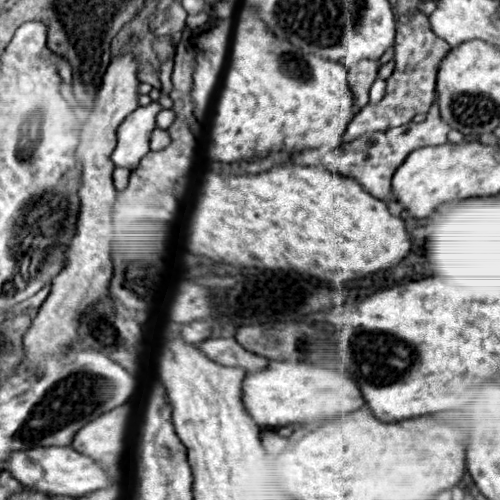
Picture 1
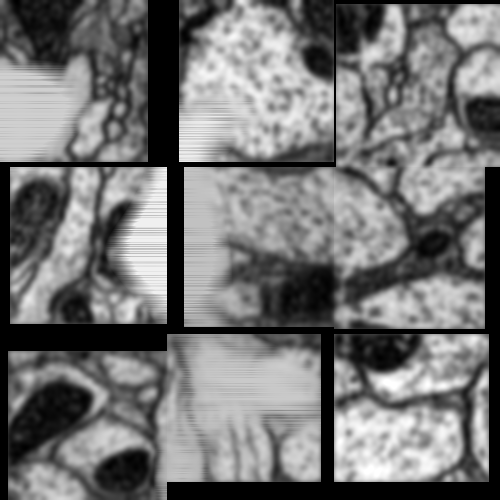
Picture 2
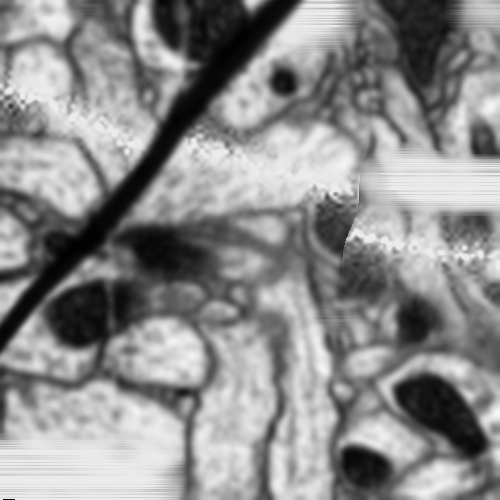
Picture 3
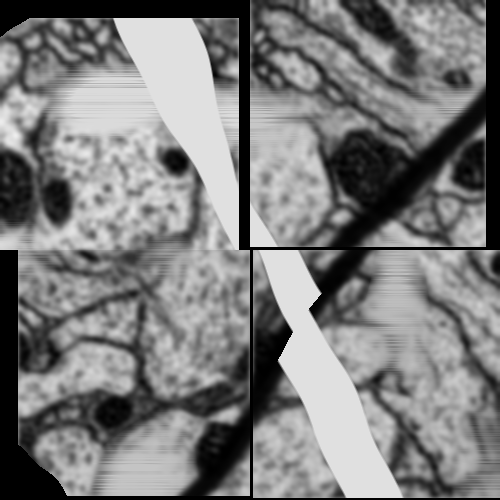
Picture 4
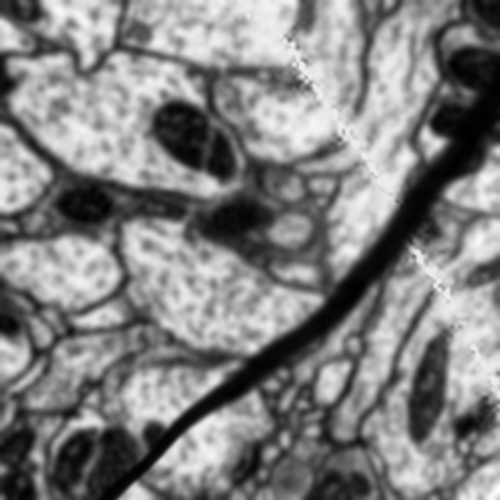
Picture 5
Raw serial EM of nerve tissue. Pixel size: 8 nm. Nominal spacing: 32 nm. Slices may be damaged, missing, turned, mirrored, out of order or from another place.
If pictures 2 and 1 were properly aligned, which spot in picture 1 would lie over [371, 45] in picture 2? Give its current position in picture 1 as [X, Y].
[358, 40]

